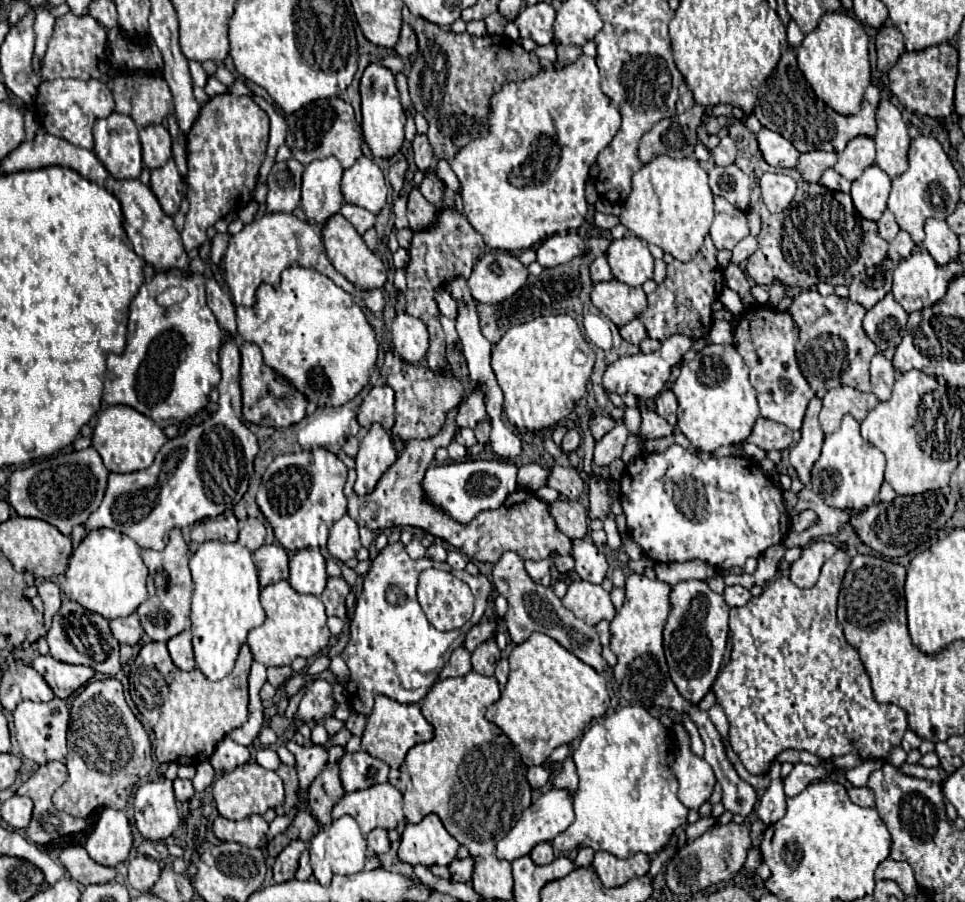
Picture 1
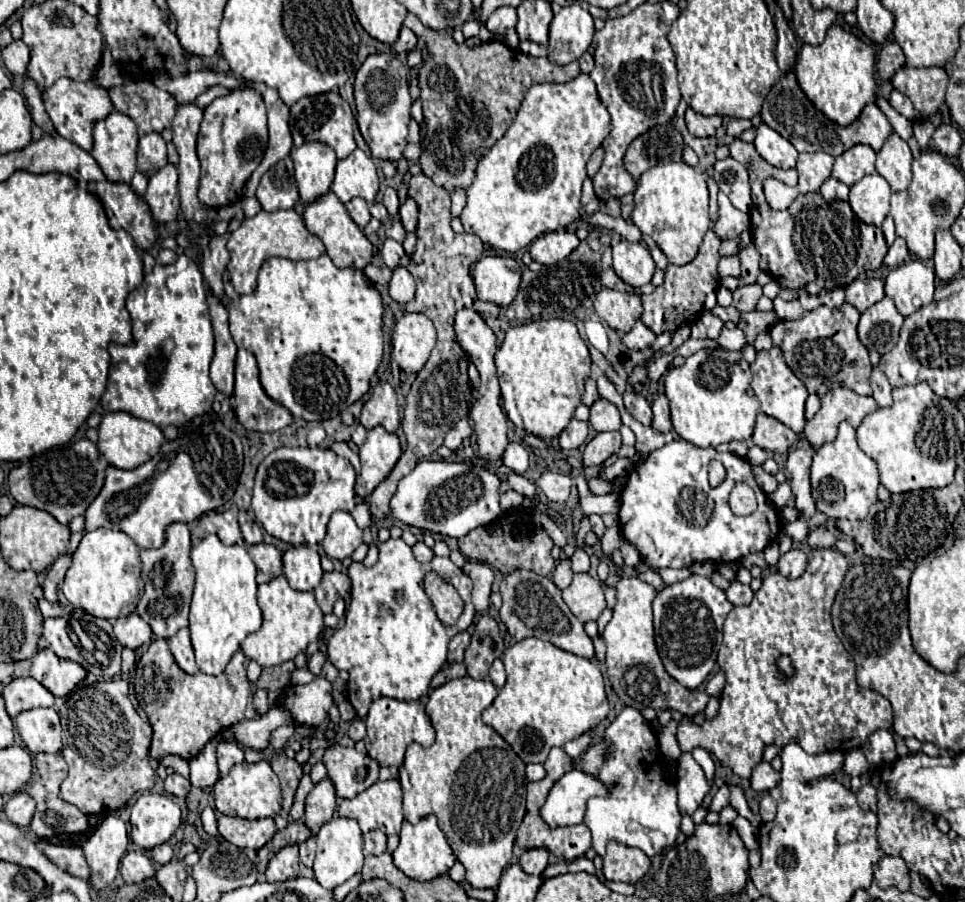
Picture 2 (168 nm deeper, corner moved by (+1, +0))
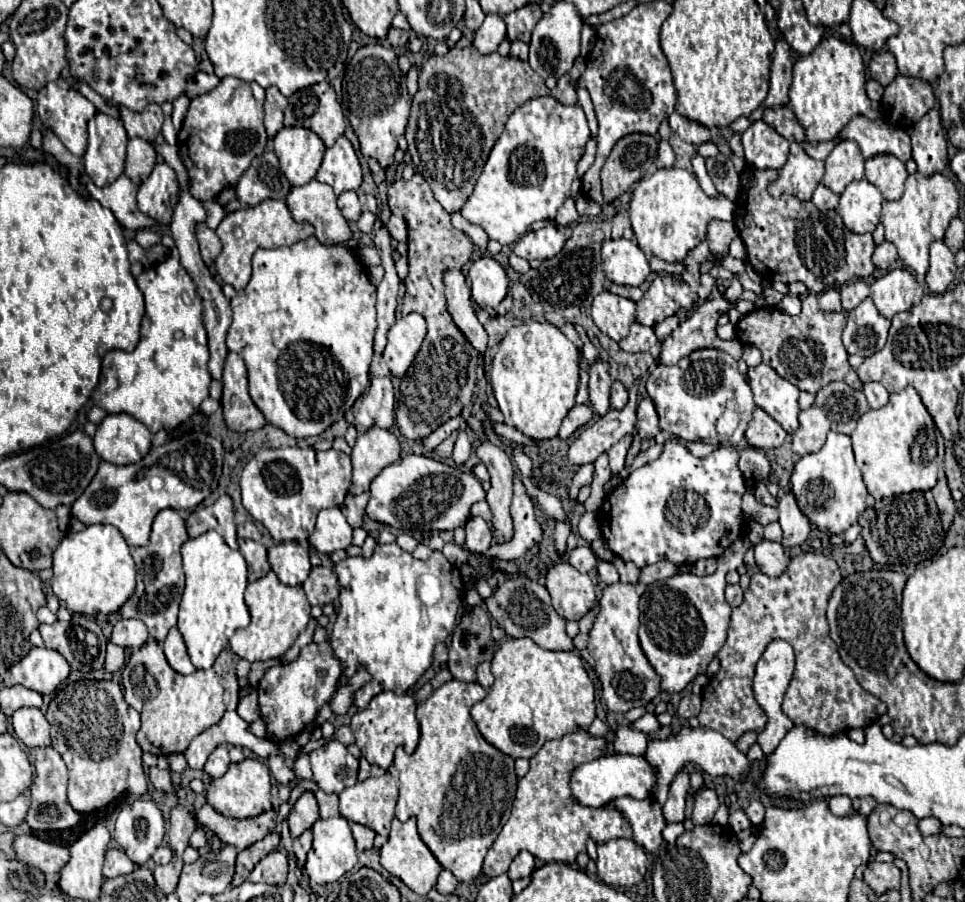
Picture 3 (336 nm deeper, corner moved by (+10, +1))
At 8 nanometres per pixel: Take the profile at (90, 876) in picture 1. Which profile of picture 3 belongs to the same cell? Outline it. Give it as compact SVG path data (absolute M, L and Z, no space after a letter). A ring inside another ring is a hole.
M20 835L14 841L16 859L38 867L44 875L58 875L70 861L70 851L62 845L46 843L34 835Z

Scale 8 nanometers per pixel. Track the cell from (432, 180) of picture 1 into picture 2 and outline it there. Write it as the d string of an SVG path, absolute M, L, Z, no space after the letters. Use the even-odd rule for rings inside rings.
M407 14L403 26L411 28L427 48L427 56L423 68L419 70L419 88L423 100L423 124L421 124L421 140L427 146L421 146L421 168L423 172L439 186L443 186L449 194L457 188L469 188L475 178L477 162L491 150L491 146L505 134L505 130L513 124L513 118L525 98L525 90L531 84L565 84L571 82L579 74L579 62L571 62L567 66L555 66L547 58L533 58L523 54L521 50L509 48L503 42L491 40L479 44L477 48L467 48L465 44L455 44L451 36L443 36L441 32L429 30L419 22L417 16Z

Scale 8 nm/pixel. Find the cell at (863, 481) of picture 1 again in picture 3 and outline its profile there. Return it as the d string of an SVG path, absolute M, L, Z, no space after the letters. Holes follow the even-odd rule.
M830 431L828 441L820 451L804 455L794 467L790 487L798 501L798 507L808 517L808 521L820 529L828 529L830 533L846 531L866 509L868 491L862 473L854 463L850 437L844 433Z

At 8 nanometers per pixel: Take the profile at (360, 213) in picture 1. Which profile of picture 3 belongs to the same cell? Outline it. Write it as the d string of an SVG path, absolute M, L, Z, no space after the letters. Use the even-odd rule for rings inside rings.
M348 191L338 195L338 209L342 211L342 215L348 221L358 221L362 215L362 207L360 207L360 199L356 191Z

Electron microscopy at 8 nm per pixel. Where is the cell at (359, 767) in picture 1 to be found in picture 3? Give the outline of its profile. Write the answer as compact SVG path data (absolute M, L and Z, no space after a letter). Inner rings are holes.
M336 739L310 753L316 785L326 793L342 793L358 781L358 759Z

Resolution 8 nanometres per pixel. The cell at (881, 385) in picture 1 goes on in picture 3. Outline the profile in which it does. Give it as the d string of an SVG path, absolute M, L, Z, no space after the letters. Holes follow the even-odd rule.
M870 381L870 383L864 385L864 395L866 395L866 399L868 399L870 409L880 409L880 407L884 407L884 405L888 403L888 395L890 395L890 393L888 393L880 383Z

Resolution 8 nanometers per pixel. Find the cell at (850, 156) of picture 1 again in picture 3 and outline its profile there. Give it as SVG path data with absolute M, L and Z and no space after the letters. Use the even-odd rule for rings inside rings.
M840 141L826 157L826 173L822 183L834 193L842 193L850 181L864 179L864 157L854 141Z

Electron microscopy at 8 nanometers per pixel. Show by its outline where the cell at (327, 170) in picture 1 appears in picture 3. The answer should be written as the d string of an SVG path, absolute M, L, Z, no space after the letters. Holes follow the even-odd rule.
M280 129L272 139L272 149L280 159L280 169L292 187L310 183L324 157L324 143L310 129Z

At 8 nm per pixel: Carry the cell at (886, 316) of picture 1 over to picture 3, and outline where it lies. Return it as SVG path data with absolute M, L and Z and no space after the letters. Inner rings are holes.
M868 297L848 313L848 325L842 333L842 343L848 353L870 357L884 347L888 329L890 319L882 317L874 301Z

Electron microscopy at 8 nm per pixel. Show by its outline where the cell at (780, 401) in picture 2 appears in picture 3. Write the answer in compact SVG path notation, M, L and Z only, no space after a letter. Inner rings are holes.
M760 363L748 367L748 385L754 393L754 403L778 421L788 433L798 429L798 389L784 381L770 365Z

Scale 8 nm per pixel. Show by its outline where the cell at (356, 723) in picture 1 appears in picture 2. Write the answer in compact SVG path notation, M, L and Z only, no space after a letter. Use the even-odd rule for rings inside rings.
M353 720L351 722L351 726L349 726L349 730L347 730L347 736L351 738L351 740L363 740L365 738L365 722L363 720Z

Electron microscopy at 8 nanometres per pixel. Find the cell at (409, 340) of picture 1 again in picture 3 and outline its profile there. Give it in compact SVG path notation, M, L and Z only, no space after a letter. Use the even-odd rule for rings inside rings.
M418 313L404 315L388 331L388 345L384 349L384 361L392 375L402 377L412 365L420 345L426 337L426 321Z

